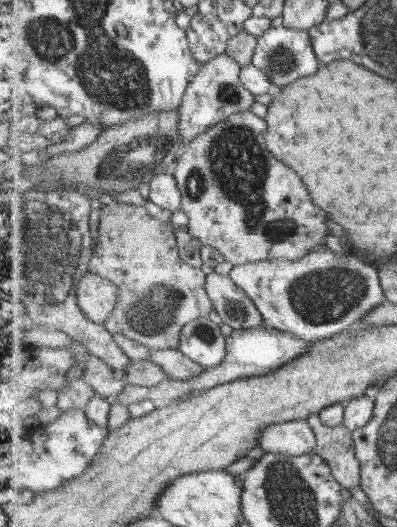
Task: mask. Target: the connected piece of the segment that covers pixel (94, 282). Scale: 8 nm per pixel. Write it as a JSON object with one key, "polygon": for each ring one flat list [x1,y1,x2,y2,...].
{"polygon":[[89,273,78,284,77,299,89,320,103,324,119,301,119,287,109,279]]}

